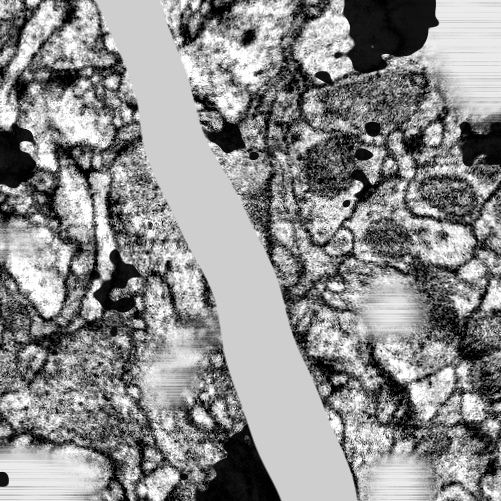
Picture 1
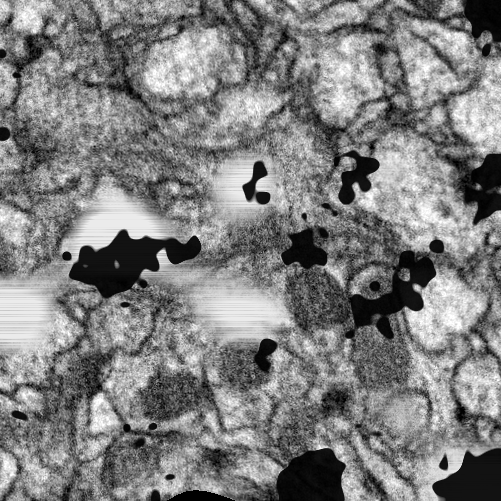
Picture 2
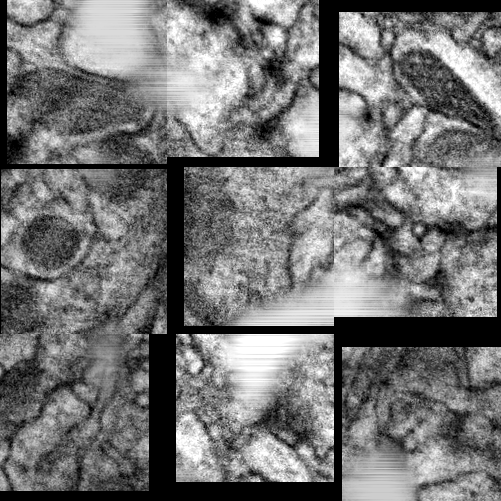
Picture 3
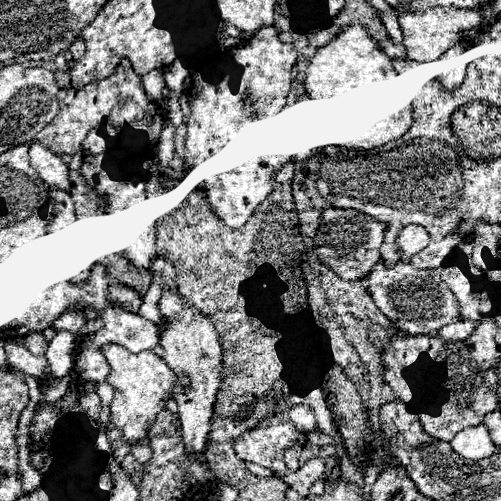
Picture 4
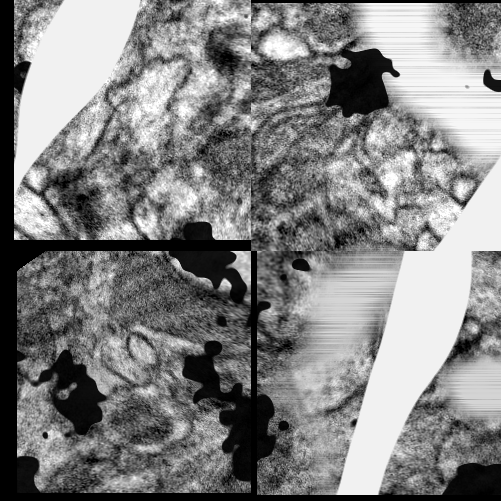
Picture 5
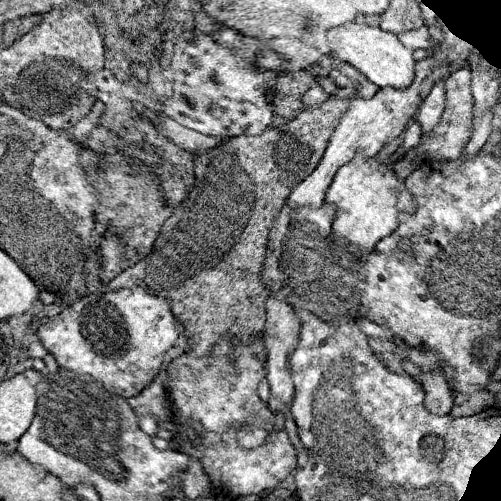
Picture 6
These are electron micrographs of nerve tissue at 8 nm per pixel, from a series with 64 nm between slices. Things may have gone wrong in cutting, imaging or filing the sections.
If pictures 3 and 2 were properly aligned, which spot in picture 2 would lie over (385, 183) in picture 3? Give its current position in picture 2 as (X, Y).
(277, 19)

